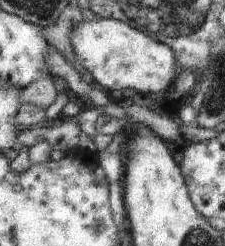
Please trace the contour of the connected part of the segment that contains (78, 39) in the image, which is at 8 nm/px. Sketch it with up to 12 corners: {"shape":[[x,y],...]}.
{"shape":[[115,18],[72,35],[108,91],[173,87],[173,48]]}

